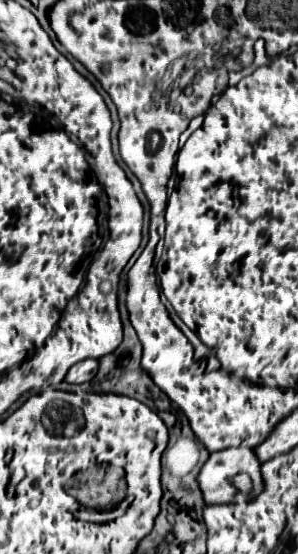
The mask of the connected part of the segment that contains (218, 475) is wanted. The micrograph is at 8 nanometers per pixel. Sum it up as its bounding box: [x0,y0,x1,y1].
[199,448,265,504]

